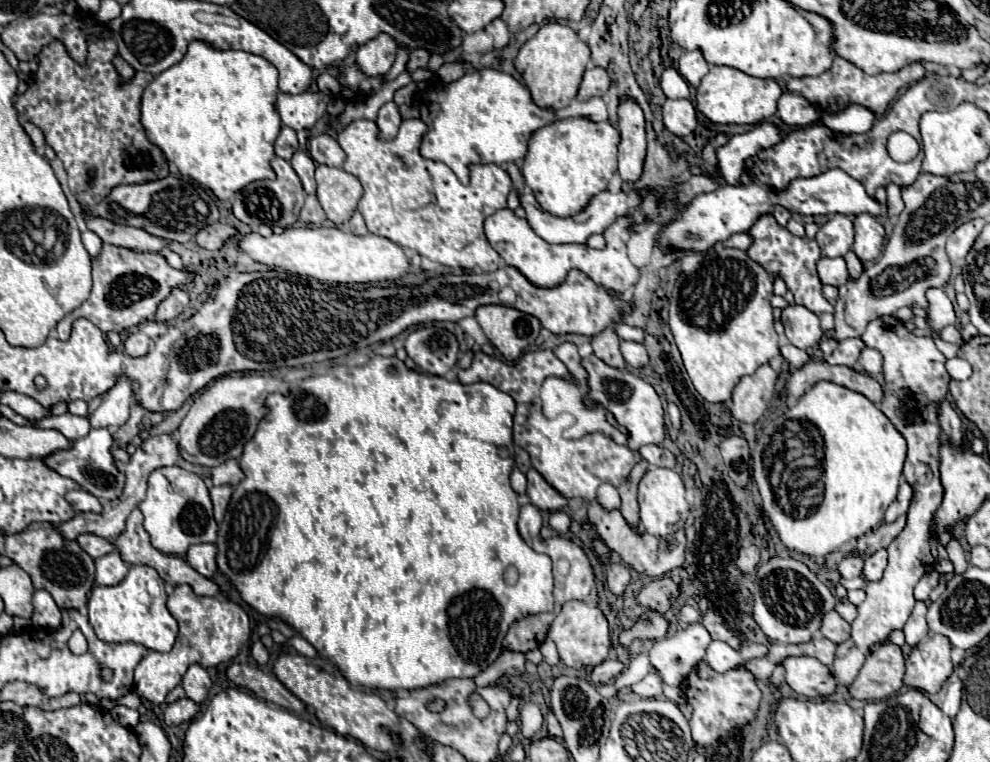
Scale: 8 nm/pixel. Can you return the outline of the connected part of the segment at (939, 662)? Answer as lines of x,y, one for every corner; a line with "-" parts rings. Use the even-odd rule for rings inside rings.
931,635
921,647
915,647
909,655
905,685
925,693
937,693
953,673
951,649
953,645
945,635

